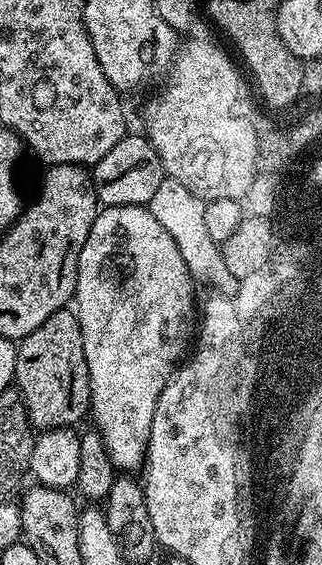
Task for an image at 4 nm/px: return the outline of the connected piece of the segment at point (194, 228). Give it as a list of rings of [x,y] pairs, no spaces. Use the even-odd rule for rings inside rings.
[[[166,178],[163,182],[159,182],[159,190],[155,190],[155,195],[151,197],[151,202],[147,205],[148,210],[151,214],[155,214],[155,222],[159,222],[159,226],[163,226],[163,230],[167,230],[167,234],[171,234],[172,240],[175,241],[175,246],[179,246],[179,254],[183,254],[183,262],[187,262],[187,270],[192,274],[194,281],[201,282],[203,280],[205,283],[210,284],[210,289],[216,290],[221,294],[233,294],[238,291],[239,282],[235,278],[233,274],[231,274],[231,270],[227,270],[227,262],[223,262],[223,258],[221,257],[221,249],[211,238],[211,234],[207,234],[207,226],[204,223],[203,214],[205,213],[206,201],[201,200],[195,194],[191,194],[191,190],[187,190],[187,186],[183,186],[183,182],[179,182],[178,180],[170,180]]]

